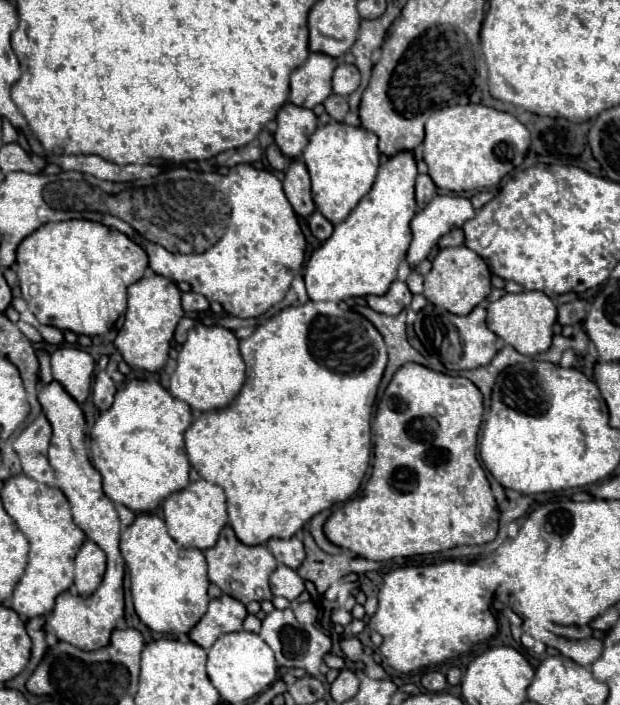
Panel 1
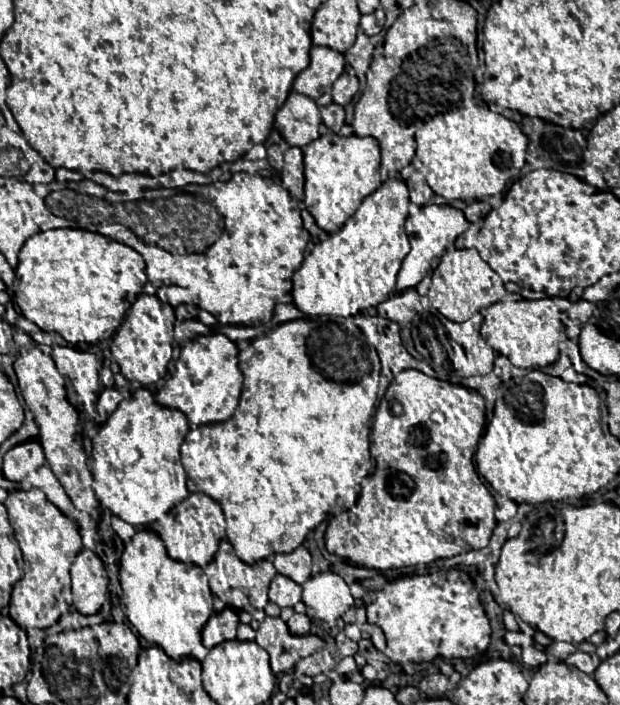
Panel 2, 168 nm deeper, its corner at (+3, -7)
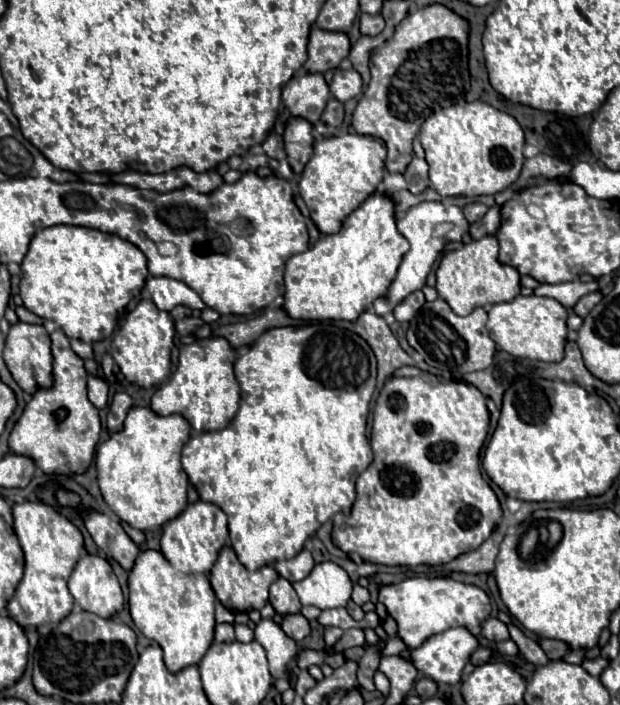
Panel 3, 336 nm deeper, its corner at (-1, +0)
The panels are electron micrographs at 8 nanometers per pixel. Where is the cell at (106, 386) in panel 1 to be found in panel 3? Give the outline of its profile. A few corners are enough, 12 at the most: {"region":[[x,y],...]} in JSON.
{"region":[[125,392],[109,402],[107,428],[121,428],[133,402]]}

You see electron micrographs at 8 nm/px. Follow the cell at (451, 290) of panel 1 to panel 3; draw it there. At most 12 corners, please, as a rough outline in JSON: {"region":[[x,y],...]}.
{"region":[[485,236],[443,256],[435,288],[455,314],[509,302],[519,272]]}

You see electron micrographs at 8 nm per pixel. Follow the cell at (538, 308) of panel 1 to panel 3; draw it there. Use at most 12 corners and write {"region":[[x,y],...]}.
{"region":[[545,296],[489,306],[487,330],[517,356],[563,360],[567,308]]}

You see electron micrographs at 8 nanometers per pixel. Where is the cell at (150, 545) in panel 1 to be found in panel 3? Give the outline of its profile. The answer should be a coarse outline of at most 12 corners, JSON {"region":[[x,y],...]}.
{"region":[[159,550],[129,572],[135,626],[171,672],[213,642],[215,592]]}

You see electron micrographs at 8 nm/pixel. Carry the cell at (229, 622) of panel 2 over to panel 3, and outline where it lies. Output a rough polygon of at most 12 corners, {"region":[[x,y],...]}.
{"region":[[233,624],[215,626],[215,642],[235,640]]}

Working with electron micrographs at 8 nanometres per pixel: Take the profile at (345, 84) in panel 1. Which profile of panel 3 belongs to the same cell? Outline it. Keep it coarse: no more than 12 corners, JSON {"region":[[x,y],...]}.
{"region":[[337,68],[329,88],[339,102],[361,92],[355,70]]}

